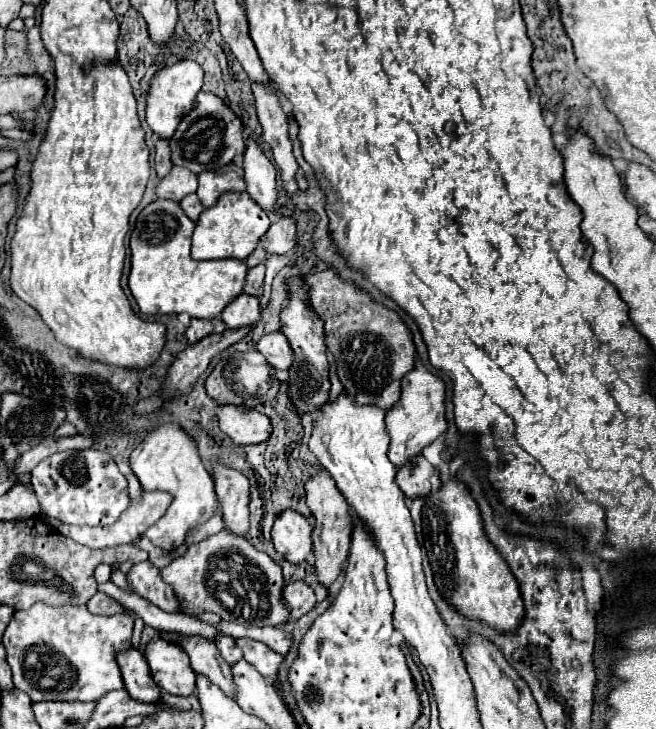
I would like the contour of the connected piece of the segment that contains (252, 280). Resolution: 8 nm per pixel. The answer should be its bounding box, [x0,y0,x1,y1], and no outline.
[243,265,265,297]

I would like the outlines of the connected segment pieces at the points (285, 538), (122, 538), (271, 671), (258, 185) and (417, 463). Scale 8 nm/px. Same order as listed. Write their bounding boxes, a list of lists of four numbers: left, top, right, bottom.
[[271,511,313,563],[58,491,169,549],[235,637,283,681],[243,139,277,213],[397,457,433,499]]

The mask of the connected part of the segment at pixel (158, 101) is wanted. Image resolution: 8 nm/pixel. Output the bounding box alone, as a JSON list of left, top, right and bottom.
[147,59,203,139]

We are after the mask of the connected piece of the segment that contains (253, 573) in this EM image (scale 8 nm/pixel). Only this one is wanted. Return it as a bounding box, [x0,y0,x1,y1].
[161,529,289,627]

